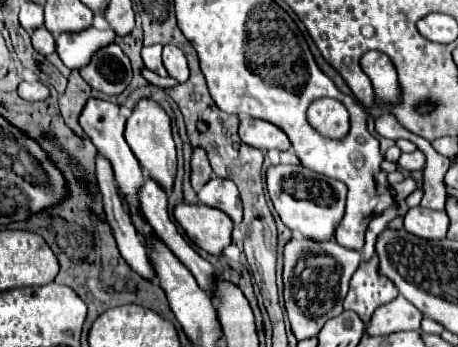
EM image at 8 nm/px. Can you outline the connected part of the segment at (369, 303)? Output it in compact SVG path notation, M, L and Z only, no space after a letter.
M373 255L369 261L361 261L359 269L351 277L349 293L345 297L343 309L355 311L359 315L359 319L365 325L369 325L373 311L379 305L393 301L397 295L399 295L399 291L397 291L395 283L385 279L385 275L379 273L377 255Z

